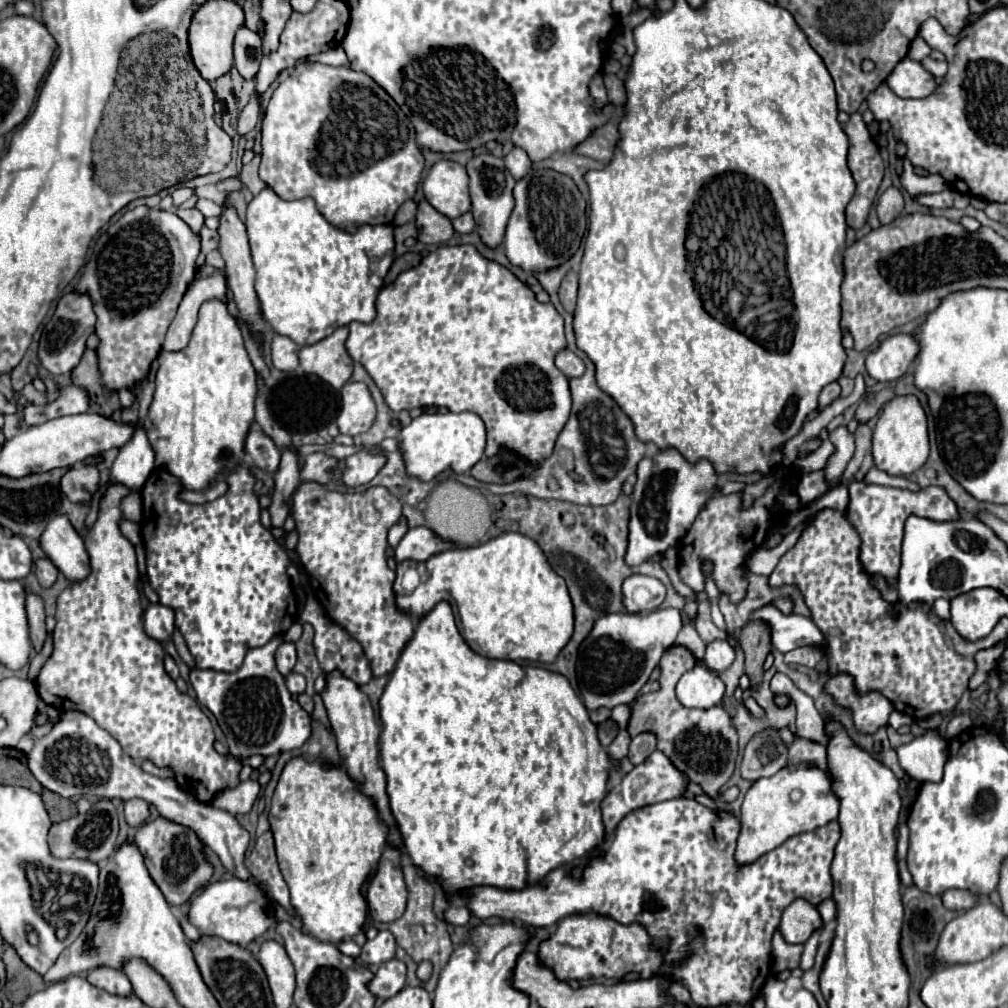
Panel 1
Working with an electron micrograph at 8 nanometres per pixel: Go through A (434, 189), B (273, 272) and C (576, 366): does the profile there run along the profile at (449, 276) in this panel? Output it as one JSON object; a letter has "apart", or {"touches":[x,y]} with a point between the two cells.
{"A":"apart","B":{"touches":[375,310]},"C":{"touches":[557,366]}}

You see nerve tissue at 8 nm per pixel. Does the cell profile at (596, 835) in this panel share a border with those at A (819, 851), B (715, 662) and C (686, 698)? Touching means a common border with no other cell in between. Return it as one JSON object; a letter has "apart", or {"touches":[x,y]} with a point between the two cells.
{"A":{"touches":[521,889]},"B":"apart","C":"apart"}

